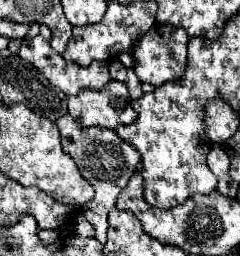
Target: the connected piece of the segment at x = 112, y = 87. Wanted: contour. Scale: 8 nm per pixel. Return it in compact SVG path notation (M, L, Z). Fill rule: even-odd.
M110 80L102 90L82 90L76 96L68 96L68 114L78 122L80 126L98 126L98 128L108 128L114 130L120 124L130 124L138 118L134 108L130 106L130 96L126 84L118 80Z

